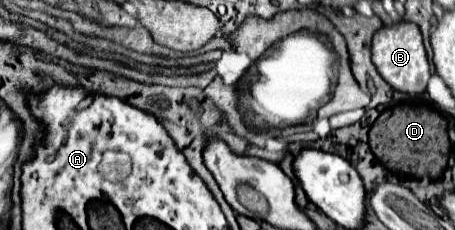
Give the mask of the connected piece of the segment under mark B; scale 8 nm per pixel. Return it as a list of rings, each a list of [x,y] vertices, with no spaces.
[[[398,21],[392,27],[382,27],[380,31],[376,31],[372,39],[372,63],[376,65],[376,71],[382,75],[382,79],[394,91],[402,91],[410,95],[420,95],[426,91],[430,79],[430,65],[422,45],[422,33],[418,25]]]

